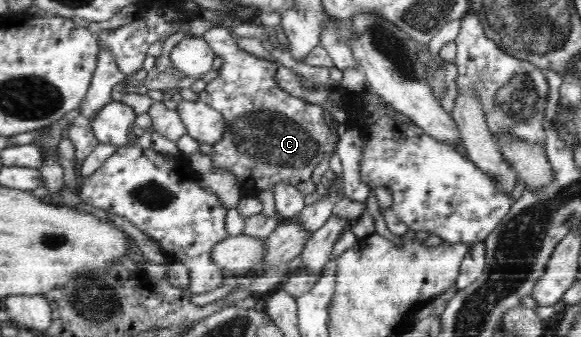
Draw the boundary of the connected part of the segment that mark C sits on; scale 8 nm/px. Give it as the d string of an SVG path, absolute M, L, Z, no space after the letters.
M230 24L214 25L203 33L203 38L210 44L214 55L223 59L222 71L219 71L218 76L198 93L200 100L221 113L221 119L225 124L220 141L212 145L213 151L210 156L214 166L211 172L227 169L237 178L239 189L248 195L256 195L283 184L296 188L304 197L314 193L316 184L312 180L312 175L325 157L329 140L329 128L323 108L319 104L311 104L290 95L284 88L278 86L274 75L279 64L244 53L230 32Z

